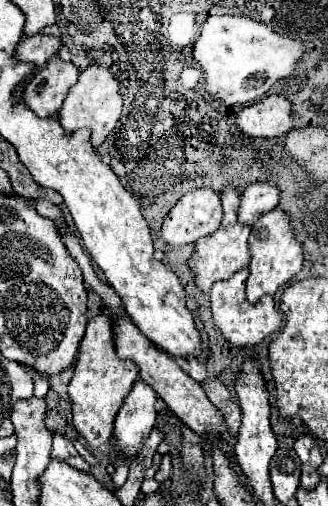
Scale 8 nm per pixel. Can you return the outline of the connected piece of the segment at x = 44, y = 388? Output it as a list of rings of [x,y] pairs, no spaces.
[[[23,365],[23,367],[29,371],[29,375],[31,375],[33,381],[35,381],[35,395],[37,395],[37,397],[45,397],[47,391],[49,391],[49,379],[43,377],[43,375],[39,375],[39,373],[35,373],[33,367],[29,367],[29,365]]]

